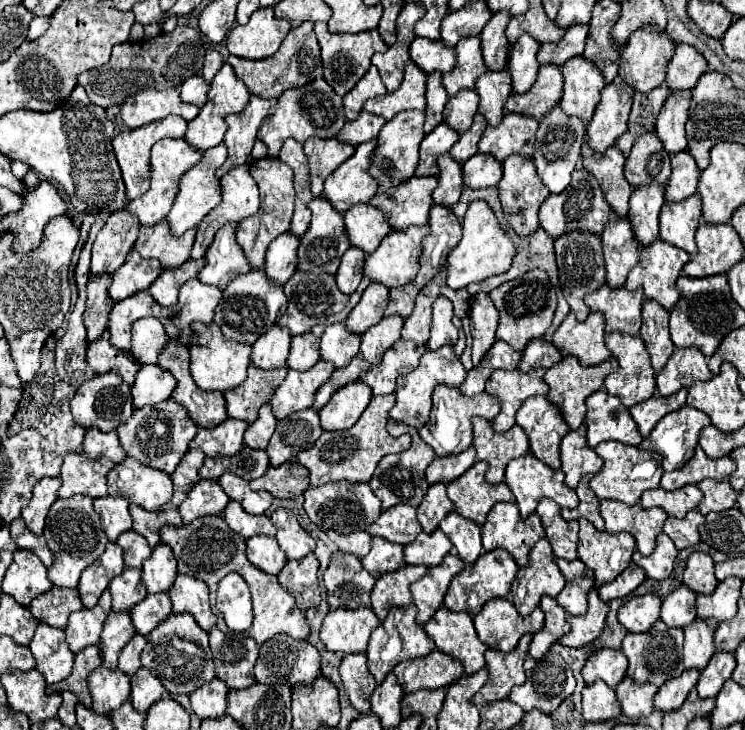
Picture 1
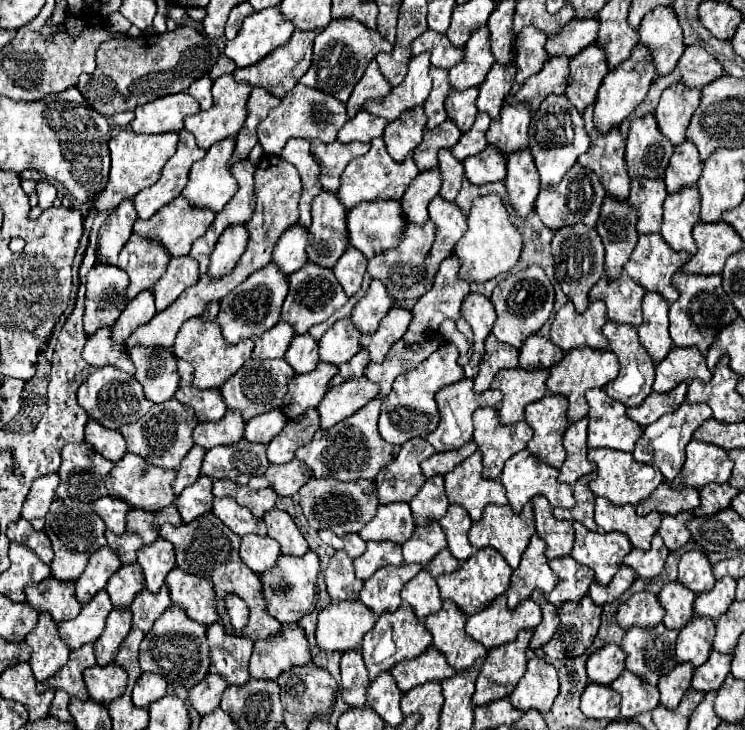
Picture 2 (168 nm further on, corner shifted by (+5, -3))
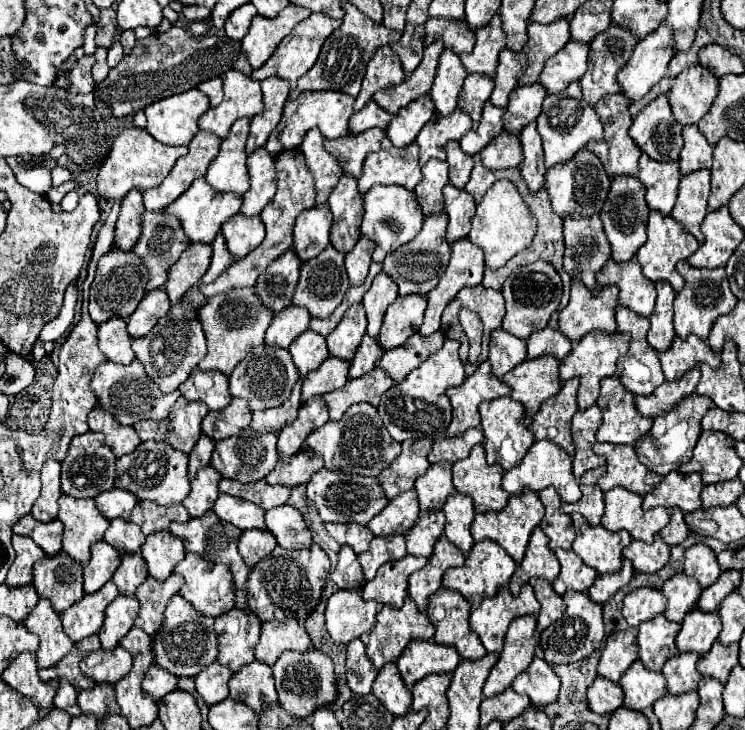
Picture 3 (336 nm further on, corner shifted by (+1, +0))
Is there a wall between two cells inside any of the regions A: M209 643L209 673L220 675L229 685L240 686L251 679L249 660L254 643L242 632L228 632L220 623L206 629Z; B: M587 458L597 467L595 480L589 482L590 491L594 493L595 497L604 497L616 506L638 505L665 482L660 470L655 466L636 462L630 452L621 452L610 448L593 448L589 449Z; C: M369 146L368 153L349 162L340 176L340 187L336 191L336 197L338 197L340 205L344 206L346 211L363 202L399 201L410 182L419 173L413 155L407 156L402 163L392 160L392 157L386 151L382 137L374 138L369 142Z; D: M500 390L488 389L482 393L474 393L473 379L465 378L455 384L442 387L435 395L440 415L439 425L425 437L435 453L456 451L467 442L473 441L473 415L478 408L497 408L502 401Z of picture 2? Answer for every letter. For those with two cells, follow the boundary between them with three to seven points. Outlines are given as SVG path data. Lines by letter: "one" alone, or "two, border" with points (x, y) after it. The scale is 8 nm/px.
A: one
B: one
C: one
D: one

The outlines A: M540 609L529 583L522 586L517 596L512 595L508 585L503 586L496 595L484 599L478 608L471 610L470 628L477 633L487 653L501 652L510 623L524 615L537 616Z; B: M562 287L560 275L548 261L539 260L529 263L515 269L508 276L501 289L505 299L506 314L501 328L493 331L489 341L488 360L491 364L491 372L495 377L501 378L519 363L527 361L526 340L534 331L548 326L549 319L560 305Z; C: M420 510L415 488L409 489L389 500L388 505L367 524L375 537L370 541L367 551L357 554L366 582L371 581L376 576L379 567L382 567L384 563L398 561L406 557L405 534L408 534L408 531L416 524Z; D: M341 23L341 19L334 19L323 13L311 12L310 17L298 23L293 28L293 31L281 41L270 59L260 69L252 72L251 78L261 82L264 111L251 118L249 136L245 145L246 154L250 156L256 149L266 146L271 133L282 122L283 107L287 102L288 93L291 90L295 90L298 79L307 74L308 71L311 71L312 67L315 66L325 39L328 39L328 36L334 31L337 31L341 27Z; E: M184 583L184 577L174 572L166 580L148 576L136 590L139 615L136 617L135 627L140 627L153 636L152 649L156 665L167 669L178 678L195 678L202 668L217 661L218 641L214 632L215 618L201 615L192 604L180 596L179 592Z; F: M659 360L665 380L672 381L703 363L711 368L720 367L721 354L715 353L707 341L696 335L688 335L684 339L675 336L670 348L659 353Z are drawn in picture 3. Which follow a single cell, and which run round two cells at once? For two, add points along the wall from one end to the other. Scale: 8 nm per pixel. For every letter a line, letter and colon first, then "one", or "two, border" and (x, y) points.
A: one
B: two, border (500, 328), (513, 334), (525, 340)
C: two, border (404, 535), (394, 533), (375, 537)
D: two, border (261, 82), (268, 76), (279, 76), (289, 83), (291, 89)
E: two, border (178, 594), (175, 594), (165, 604), (161, 625), (153, 636)
F: one

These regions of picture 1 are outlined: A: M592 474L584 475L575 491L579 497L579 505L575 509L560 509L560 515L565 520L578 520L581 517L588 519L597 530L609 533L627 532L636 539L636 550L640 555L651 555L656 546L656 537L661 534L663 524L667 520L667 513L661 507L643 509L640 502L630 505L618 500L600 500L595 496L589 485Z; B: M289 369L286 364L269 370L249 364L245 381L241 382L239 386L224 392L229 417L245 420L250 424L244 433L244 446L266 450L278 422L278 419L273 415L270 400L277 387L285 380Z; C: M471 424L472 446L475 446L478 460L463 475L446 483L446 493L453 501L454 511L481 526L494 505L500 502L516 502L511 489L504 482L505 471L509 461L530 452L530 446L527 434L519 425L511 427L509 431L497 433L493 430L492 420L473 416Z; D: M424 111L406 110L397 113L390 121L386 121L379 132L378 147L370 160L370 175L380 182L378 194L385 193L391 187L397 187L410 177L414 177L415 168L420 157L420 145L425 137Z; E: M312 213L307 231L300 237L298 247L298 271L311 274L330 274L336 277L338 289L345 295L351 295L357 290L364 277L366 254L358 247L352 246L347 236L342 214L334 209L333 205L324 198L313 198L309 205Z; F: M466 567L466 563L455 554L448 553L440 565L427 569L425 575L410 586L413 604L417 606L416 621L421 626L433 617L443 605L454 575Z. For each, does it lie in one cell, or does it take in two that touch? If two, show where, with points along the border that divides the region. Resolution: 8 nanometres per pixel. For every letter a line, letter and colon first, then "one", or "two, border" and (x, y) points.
A: two, border (600, 500), (598, 512), (602, 518), (604, 529)
B: two, border (269, 403), (266, 402), (258, 410), (256, 419), (250, 424)
C: two, border (478, 460), (483, 460), (487, 464), (484, 477), (489, 482), (503, 482)
D: one
E: two, border (351, 246), (342, 255), (334, 276)
F: one

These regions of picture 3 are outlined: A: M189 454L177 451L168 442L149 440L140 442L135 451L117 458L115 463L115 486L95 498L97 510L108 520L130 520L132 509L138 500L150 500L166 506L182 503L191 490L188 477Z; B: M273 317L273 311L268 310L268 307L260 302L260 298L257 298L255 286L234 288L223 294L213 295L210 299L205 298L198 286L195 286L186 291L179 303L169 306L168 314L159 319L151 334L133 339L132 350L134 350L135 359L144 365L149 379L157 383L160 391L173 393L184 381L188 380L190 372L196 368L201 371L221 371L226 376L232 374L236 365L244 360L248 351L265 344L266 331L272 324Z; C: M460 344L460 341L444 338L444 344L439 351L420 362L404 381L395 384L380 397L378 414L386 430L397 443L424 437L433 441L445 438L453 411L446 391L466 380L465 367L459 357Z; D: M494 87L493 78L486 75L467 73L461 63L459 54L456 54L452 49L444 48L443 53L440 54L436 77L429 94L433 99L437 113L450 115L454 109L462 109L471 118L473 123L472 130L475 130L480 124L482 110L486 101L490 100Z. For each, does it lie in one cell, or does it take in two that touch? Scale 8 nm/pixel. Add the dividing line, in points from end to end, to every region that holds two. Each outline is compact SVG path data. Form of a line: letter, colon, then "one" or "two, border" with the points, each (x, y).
A: two, border (115, 486), (128, 490), (139, 499)
B: two, border (207, 299), (198, 311), (198, 318), (206, 339), (206, 353), (197, 364), (197, 367)
C: one
D: two, border (469, 74), (465, 77), (458, 93), (457, 107)

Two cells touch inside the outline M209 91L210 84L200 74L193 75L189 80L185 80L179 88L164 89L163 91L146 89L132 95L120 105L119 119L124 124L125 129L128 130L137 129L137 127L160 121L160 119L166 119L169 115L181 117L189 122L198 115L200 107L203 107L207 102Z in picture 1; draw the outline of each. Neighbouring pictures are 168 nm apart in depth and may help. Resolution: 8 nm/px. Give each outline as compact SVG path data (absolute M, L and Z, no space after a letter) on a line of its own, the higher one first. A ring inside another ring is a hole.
M197 74L190 77L189 80L185 80L183 85L179 86L179 90L181 100L200 108L207 102L210 84L200 74Z
M179 88L164 89L163 91L146 89L132 95L120 105L119 119L125 129L137 129L151 122L166 119L175 115L192 121L198 115L200 108L181 100Z

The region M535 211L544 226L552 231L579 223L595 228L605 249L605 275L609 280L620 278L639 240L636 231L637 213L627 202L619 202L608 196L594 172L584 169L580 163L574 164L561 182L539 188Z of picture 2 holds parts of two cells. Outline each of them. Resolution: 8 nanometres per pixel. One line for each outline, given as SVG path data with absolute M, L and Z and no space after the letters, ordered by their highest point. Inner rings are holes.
M576 163L564 175L561 182L539 188L535 211L544 226L547 226L552 231L579 223L595 228L606 196L606 191L601 186L600 179L596 177L596 174L591 170L584 169L580 163Z
M606 196L601 206L598 231L605 249L605 275L609 280L620 278L639 237L637 213L627 202Z

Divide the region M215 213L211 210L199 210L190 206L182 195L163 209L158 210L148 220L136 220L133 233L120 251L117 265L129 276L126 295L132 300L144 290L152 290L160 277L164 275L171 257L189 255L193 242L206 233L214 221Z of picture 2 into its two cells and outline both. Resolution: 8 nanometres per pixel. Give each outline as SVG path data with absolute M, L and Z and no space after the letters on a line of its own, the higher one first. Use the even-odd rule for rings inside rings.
M181 195L167 206L163 206L163 209L158 210L152 218L136 220L133 224L133 234L147 240L159 242L163 250L171 257L183 257L189 255L193 242L206 233L214 218L214 212L211 212L211 210L199 210L199 208L190 206L188 199Z
M133 234L120 251L117 265L129 276L126 295L132 300L144 290L152 290L164 275L171 256L159 242Z

